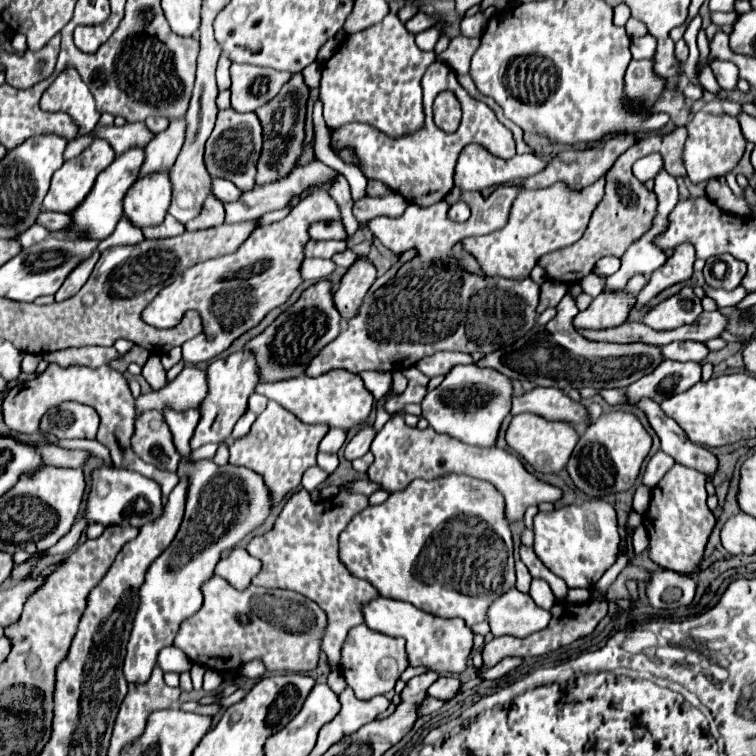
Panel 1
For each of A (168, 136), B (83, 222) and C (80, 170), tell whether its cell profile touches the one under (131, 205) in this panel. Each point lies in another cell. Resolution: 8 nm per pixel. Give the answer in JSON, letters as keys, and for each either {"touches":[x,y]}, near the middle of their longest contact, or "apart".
{"A":{"touches":[153,172]},"B":{"touches":[125,196]},"C":"apart"}

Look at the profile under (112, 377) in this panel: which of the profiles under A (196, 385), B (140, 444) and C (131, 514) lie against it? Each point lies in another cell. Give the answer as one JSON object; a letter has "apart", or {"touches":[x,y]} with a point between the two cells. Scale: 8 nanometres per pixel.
{"A":{"touches":[135,406]},"B":{"touches":[140,457]},"C":{"touches":[141,475]}}

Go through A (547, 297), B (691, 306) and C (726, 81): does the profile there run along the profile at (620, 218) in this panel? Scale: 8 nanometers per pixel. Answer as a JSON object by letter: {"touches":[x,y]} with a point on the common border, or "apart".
{"A":{"touches":[556,279]},"B":"apart","C":"apart"}

